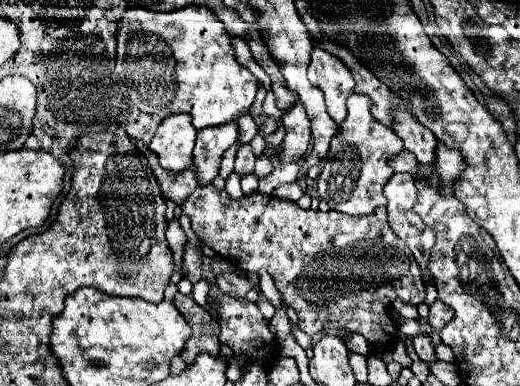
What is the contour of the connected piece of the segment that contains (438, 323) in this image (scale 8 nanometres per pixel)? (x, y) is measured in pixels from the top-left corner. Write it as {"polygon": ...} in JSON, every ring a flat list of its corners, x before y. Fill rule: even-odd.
{"polygon":[[434,301,430,305,430,317,428,317,428,321,430,321,430,325,432,325,434,331,440,331,452,317,454,317,454,311,448,305,444,305,442,301]]}

